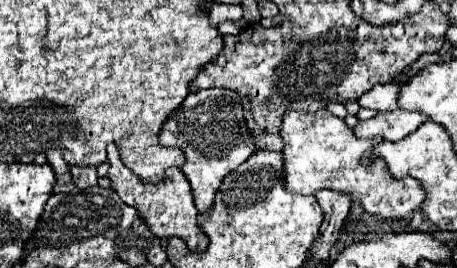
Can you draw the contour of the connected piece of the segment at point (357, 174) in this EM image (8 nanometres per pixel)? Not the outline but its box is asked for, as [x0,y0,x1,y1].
[282,110,426,218]

